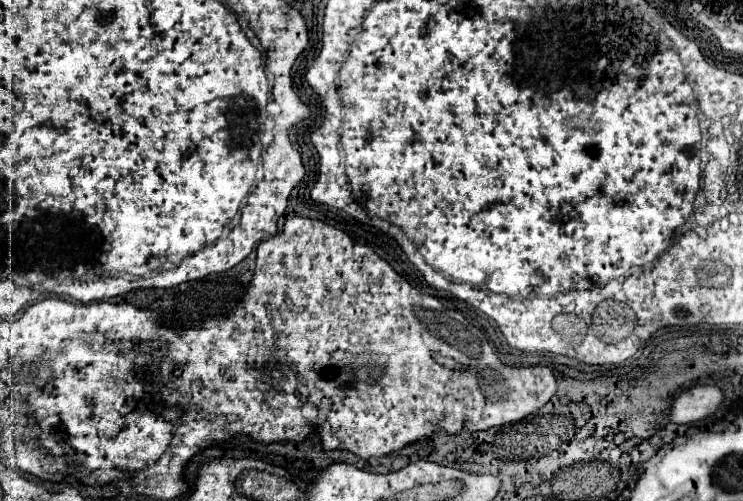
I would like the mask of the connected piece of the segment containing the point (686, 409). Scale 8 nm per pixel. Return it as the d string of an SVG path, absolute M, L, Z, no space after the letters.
M694 385L682 391L670 409L670 421L676 425L706 419L716 413L722 403L722 391L716 385Z

